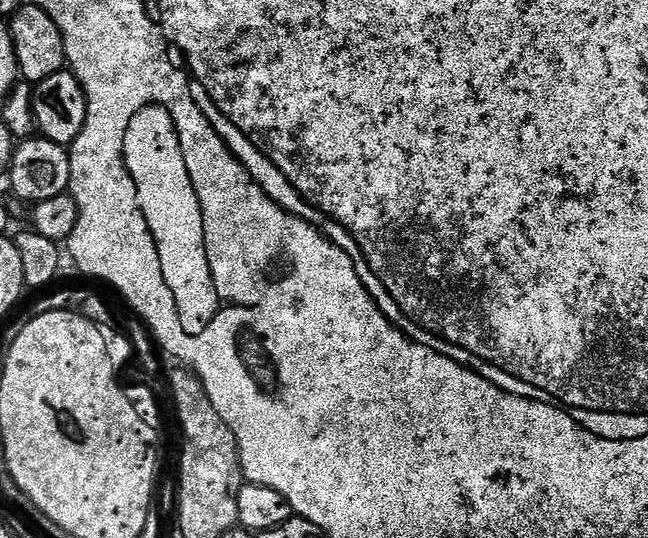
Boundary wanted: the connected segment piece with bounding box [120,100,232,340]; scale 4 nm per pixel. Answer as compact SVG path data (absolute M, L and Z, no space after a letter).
M148 100L148 104L140 104L128 116L124 136L120 136L120 164L124 164L128 184L138 190L136 212L144 220L148 241L154 242L152 252L157 253L156 268L160 268L164 296L172 300L185 338L192 336L196 340L196 336L204 336L228 312L232 300L220 296L212 259L206 255L208 227L204 225L204 200L200 200L200 188L196 188L192 168L188 168L188 152L184 152L184 136L180 136L180 124L176 124L176 112L164 100Z

